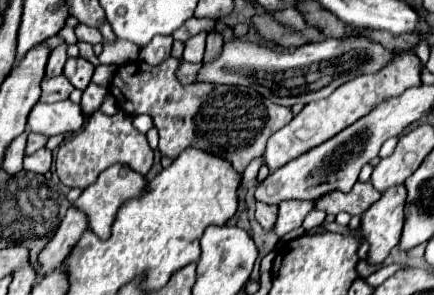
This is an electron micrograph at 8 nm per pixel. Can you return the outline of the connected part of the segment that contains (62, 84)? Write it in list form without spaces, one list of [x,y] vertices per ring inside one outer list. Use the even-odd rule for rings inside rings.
[[[45,77],[41,82],[41,102],[57,102],[57,100],[67,100],[69,94],[73,92],[73,86],[63,78],[50,78]]]

